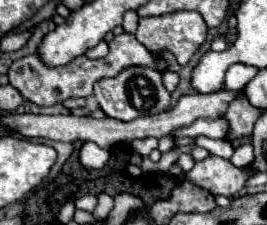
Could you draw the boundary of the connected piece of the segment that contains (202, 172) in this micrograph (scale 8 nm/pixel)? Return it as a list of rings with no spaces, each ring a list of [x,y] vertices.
[[[209,156],[203,162],[197,162],[191,172],[185,174],[187,180],[195,182],[201,188],[207,188],[211,194],[233,196],[245,186],[245,180],[251,176],[243,168],[235,168],[229,160],[219,156]]]

